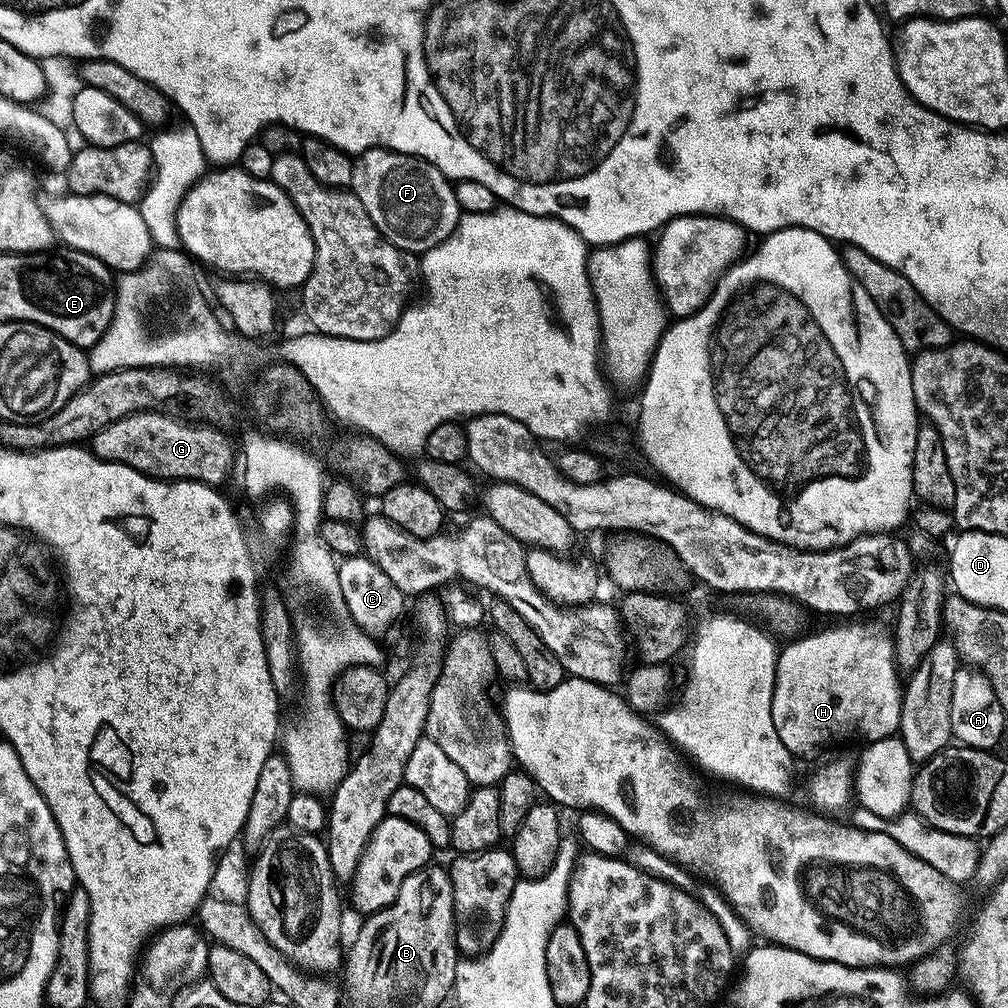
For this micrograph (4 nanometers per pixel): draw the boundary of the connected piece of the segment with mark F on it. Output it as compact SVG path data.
M371 148L355 157L350 190L358 202L362 202L366 214L370 214L370 222L374 222L381 236L405 254L423 254L447 242L462 215L453 181L442 175L430 162L419 160L417 156L393 152L391 148Z

